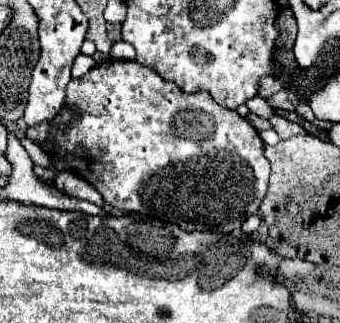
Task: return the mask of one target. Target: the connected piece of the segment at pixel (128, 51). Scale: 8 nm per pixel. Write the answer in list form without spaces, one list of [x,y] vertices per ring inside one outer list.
[[[119,41],[111,47],[111,53],[109,53],[113,59],[135,59],[135,49],[133,45],[125,43],[125,41]]]

